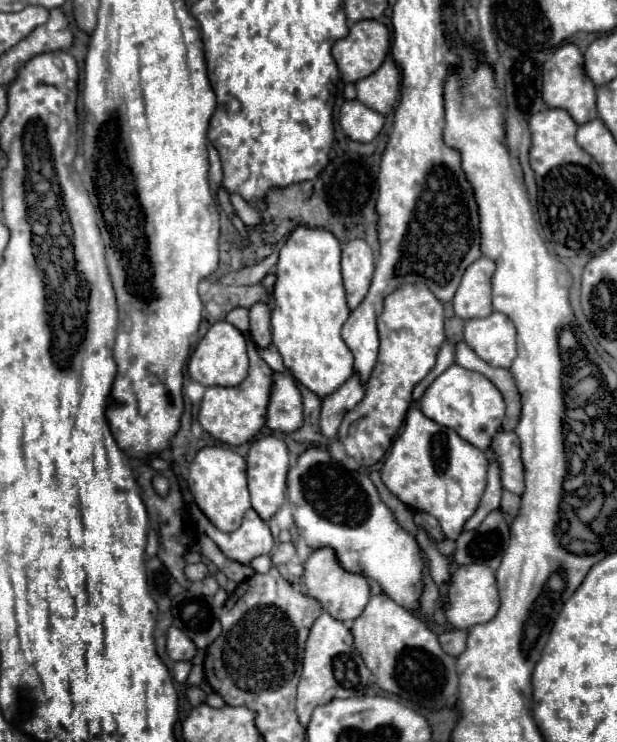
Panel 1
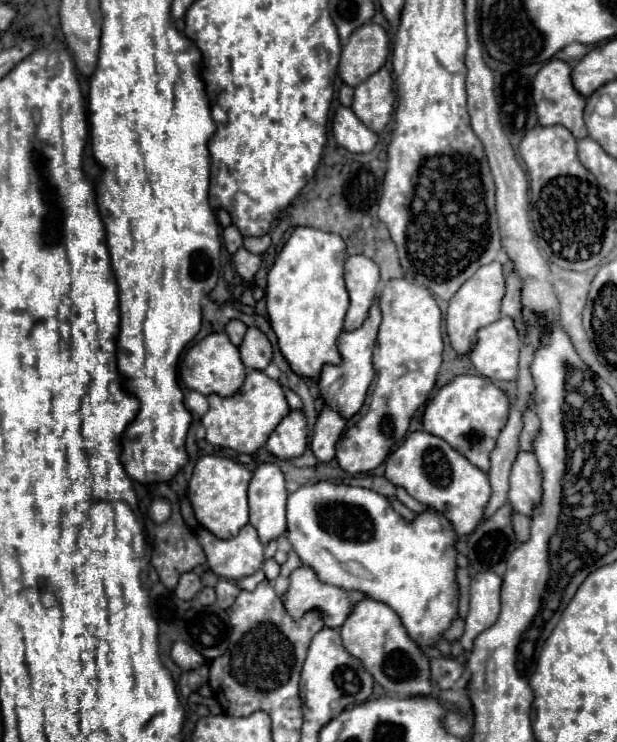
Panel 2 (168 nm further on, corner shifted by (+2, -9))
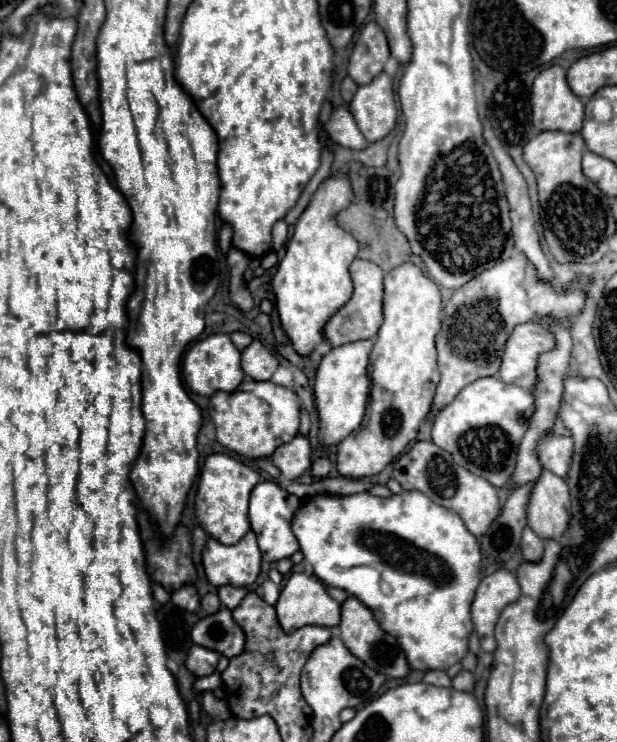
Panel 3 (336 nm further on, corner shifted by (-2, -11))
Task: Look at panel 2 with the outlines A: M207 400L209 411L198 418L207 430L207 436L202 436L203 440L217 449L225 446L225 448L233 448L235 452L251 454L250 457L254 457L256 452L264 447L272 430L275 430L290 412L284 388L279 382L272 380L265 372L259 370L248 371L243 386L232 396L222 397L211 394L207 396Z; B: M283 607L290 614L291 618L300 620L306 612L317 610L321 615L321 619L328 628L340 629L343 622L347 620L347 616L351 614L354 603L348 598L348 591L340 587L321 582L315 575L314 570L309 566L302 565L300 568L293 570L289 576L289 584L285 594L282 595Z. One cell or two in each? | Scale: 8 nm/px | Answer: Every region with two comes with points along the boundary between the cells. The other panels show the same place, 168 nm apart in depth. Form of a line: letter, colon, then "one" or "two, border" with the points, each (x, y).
A: one
B: one

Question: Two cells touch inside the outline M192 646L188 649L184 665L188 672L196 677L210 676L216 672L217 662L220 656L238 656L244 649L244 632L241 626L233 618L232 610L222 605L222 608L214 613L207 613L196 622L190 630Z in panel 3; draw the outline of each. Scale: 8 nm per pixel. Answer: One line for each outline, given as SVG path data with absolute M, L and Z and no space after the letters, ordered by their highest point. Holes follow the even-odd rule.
M222 605L222 608L214 613L207 613L196 622L190 630L192 643L199 647L207 648L207 651L217 652L220 656L238 656L244 649L244 632L241 626L233 618L232 610Z
M192 643L186 654L184 665L187 671L196 677L210 676L212 672L216 672L219 659L220 654L217 652L207 651L207 648Z

